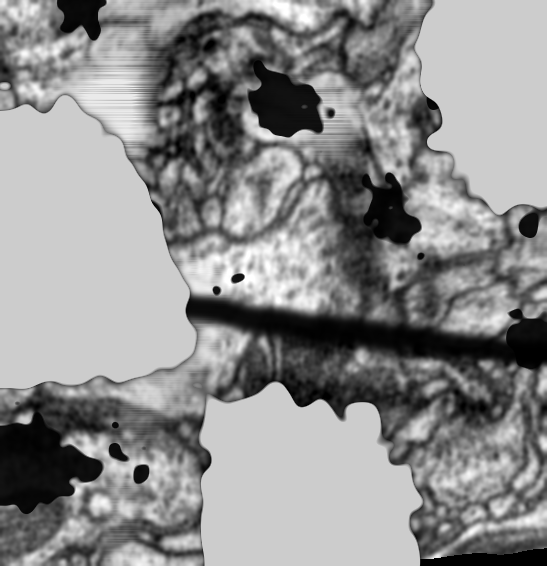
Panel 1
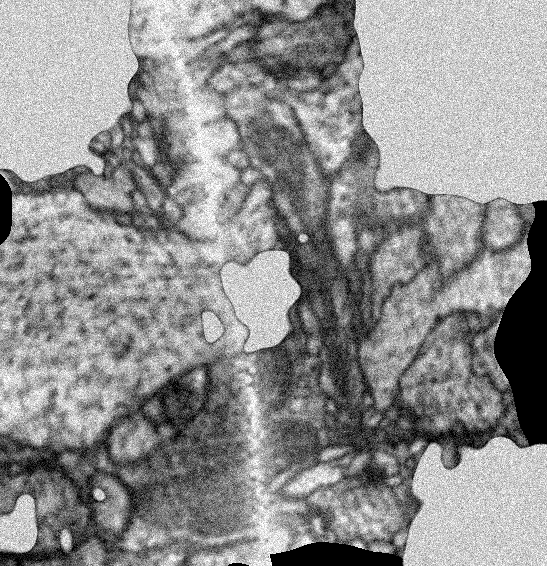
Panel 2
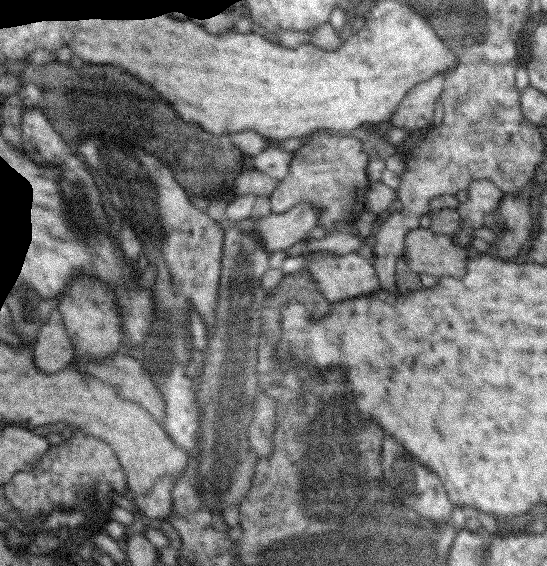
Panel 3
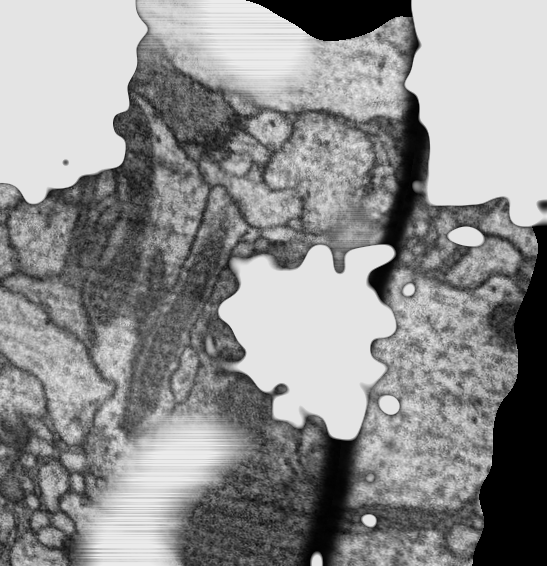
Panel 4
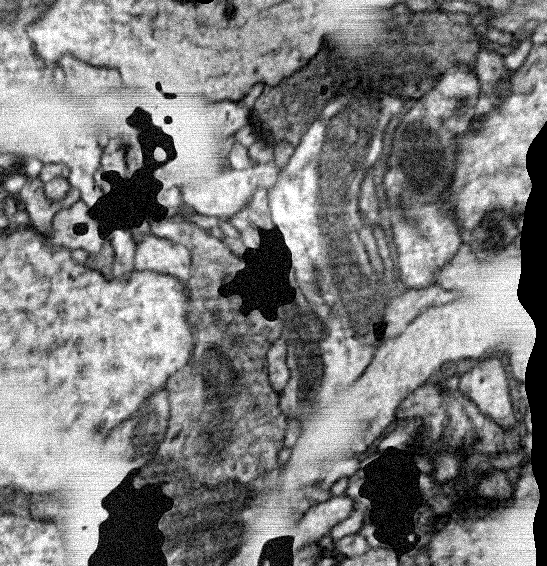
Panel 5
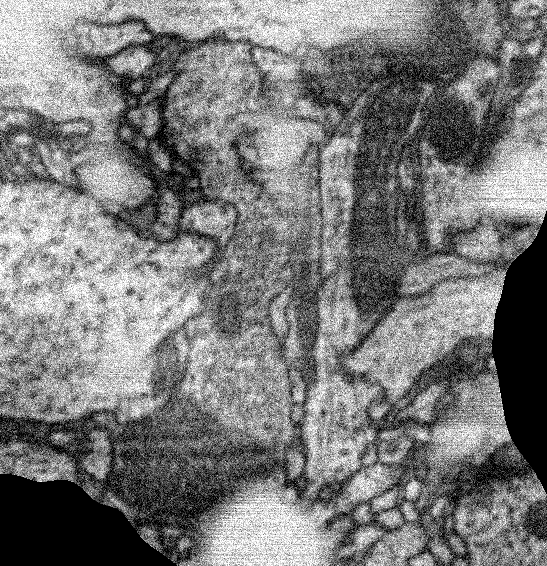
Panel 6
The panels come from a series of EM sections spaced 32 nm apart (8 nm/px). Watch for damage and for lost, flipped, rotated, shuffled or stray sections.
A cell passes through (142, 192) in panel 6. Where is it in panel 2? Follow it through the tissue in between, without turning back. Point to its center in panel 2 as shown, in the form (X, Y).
(102, 192)

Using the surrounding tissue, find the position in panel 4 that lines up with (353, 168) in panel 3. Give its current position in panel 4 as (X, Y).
(356, 167)

